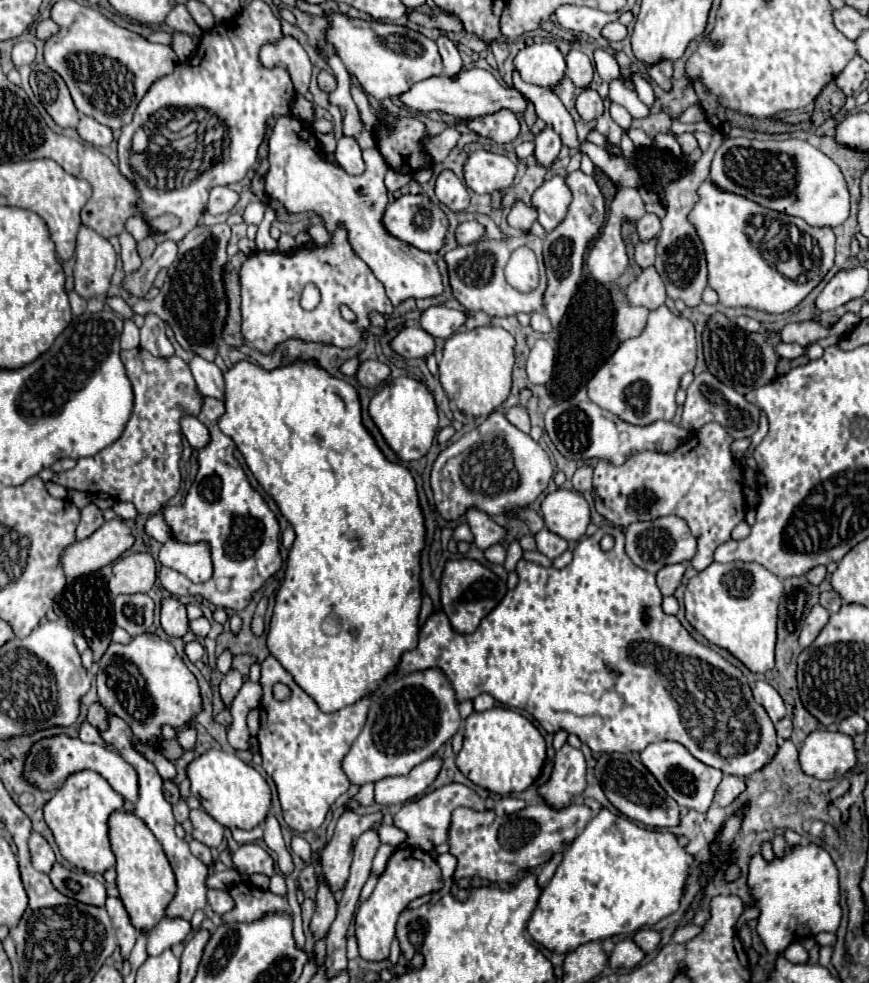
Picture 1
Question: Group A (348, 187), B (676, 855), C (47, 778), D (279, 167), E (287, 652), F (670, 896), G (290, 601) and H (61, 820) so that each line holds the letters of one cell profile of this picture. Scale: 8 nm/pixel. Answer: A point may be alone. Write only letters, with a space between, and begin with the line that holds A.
A D
B F
C
E G
H

